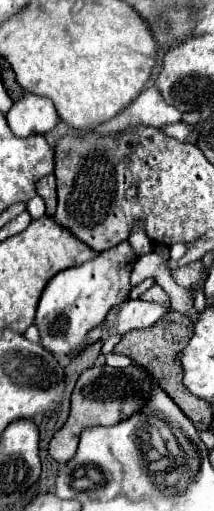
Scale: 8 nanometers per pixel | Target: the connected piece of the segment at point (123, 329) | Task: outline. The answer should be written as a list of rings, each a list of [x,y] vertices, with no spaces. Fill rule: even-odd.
[[[130,300],[130,302],[122,304],[122,308],[118,312],[118,320],[112,326],[106,326],[106,322],[102,322],[96,330],[92,330],[92,334],[88,334],[88,346],[98,342],[100,336],[104,334],[104,330],[108,330],[110,334],[114,334],[114,332],[126,334],[136,328],[148,328],[148,326],[154,326],[168,312],[170,312],[170,304],[166,306],[160,302]]]

